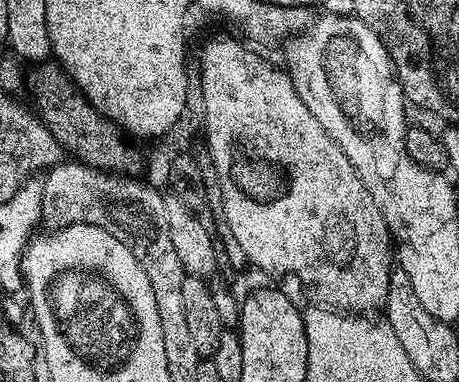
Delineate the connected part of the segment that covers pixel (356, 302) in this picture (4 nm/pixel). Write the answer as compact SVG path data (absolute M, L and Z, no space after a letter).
M210 39L210 44L201 54L201 104L205 107L205 140L209 143L207 151L213 160L217 181L221 187L219 212L220 215L225 215L224 227L235 238L235 242L243 246L243 254L250 265L253 263L259 271L266 272L269 276L294 276L305 287L305 292L313 299L310 301L314 305L340 310L344 313L375 313L373 311L376 308L378 311L384 305L389 293L389 276L395 267L395 244L389 235L389 227L379 206L375 206L375 198L371 198L367 186L363 186L347 154L343 154L343 150L339 150L331 134L327 134L327 130L319 126L315 114L311 114L311 110L303 106L303 98L299 98L288 71L284 67L276 68L271 61L264 60L259 54L261 52L254 50L248 43L240 40L240 44L237 40L223 39Z

